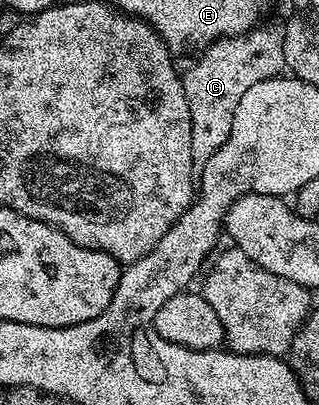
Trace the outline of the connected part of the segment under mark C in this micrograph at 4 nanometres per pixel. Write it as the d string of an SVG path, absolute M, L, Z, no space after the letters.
M255 26L239 36L225 36L223 40L216 41L209 48L202 49L195 59L199 60L187 72L181 73L184 94L188 98L188 110L192 118L192 170L195 174L201 174L208 160L228 141L232 131L232 118L235 117L240 98L256 83L283 75L286 68L283 29L262 27Z

